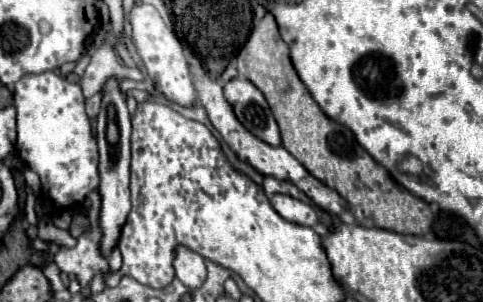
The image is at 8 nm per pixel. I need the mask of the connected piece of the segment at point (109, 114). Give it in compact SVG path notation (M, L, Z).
M111 77L107 79L107 83L101 89L101 111L97 115L97 143L99 143L99 175L101 175L101 183L99 183L99 193L103 197L101 203L101 227L103 227L103 255L109 255L111 249L117 245L119 235L121 235L121 227L131 211L131 193L129 193L129 163L131 163L131 115L127 111L127 99L125 93L121 91L121 81Z

